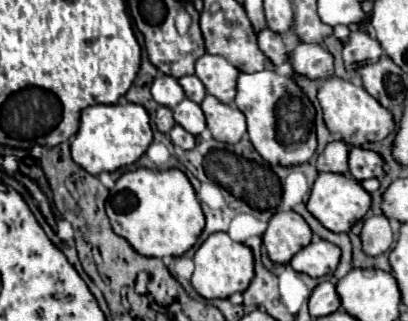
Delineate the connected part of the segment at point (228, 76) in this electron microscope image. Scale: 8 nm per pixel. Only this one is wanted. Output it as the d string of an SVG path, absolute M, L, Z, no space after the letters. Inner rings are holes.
M202 55L196 61L196 77L206 87L206 93L222 103L234 101L238 69L220 55Z

